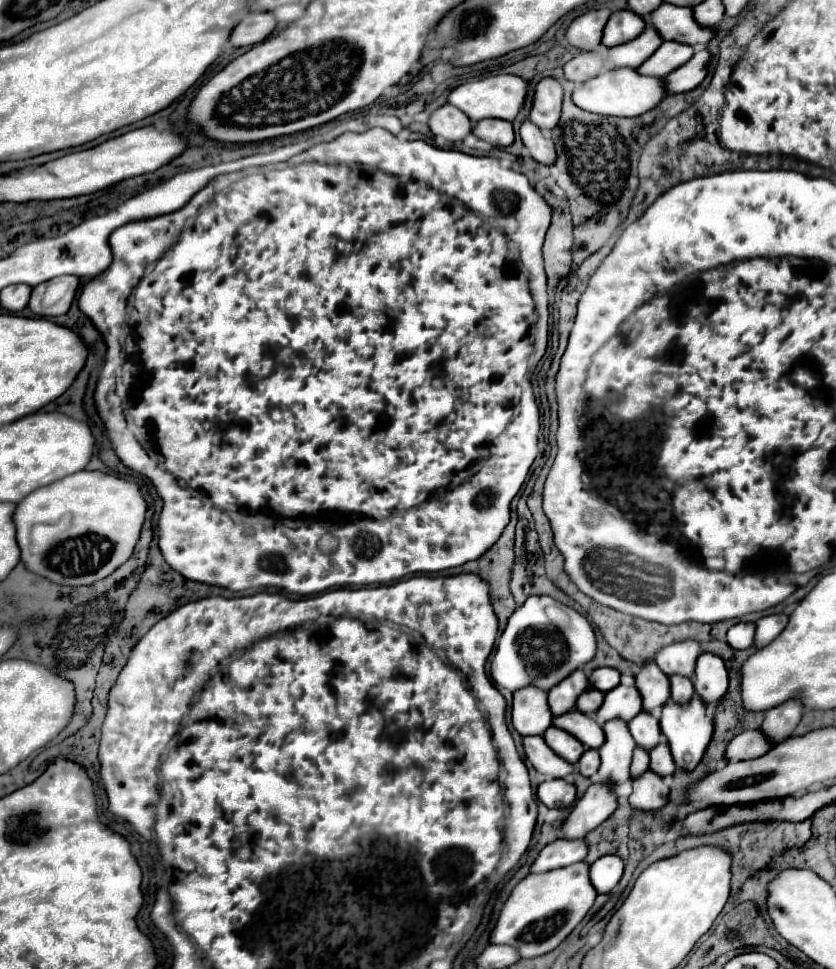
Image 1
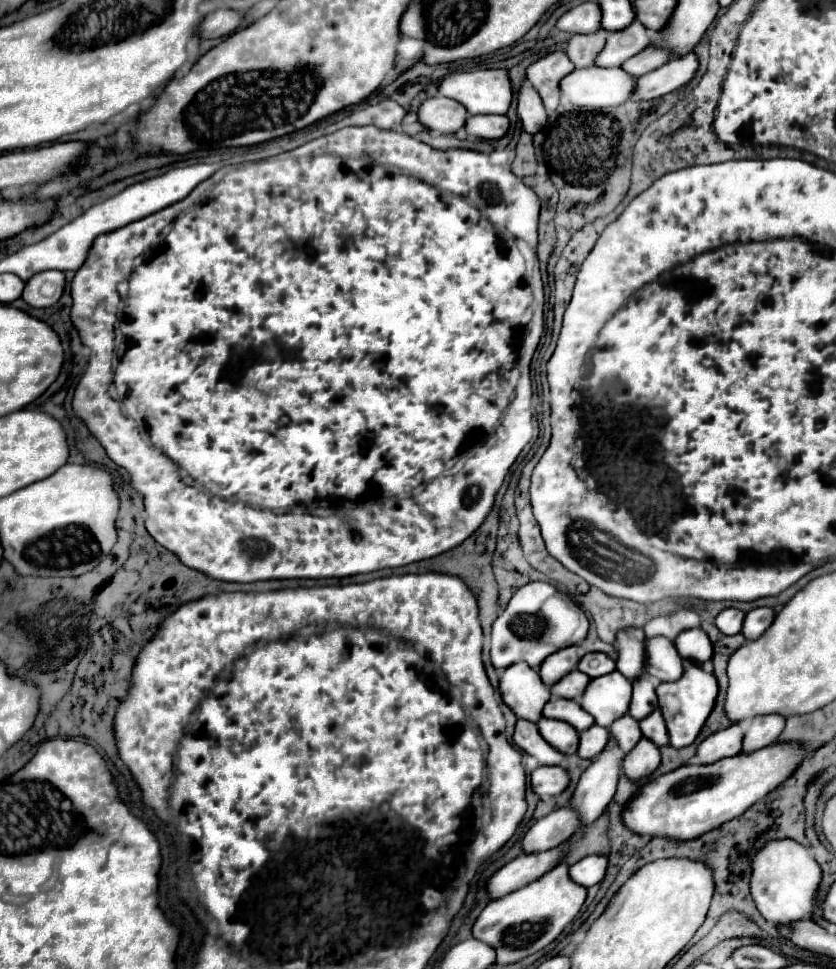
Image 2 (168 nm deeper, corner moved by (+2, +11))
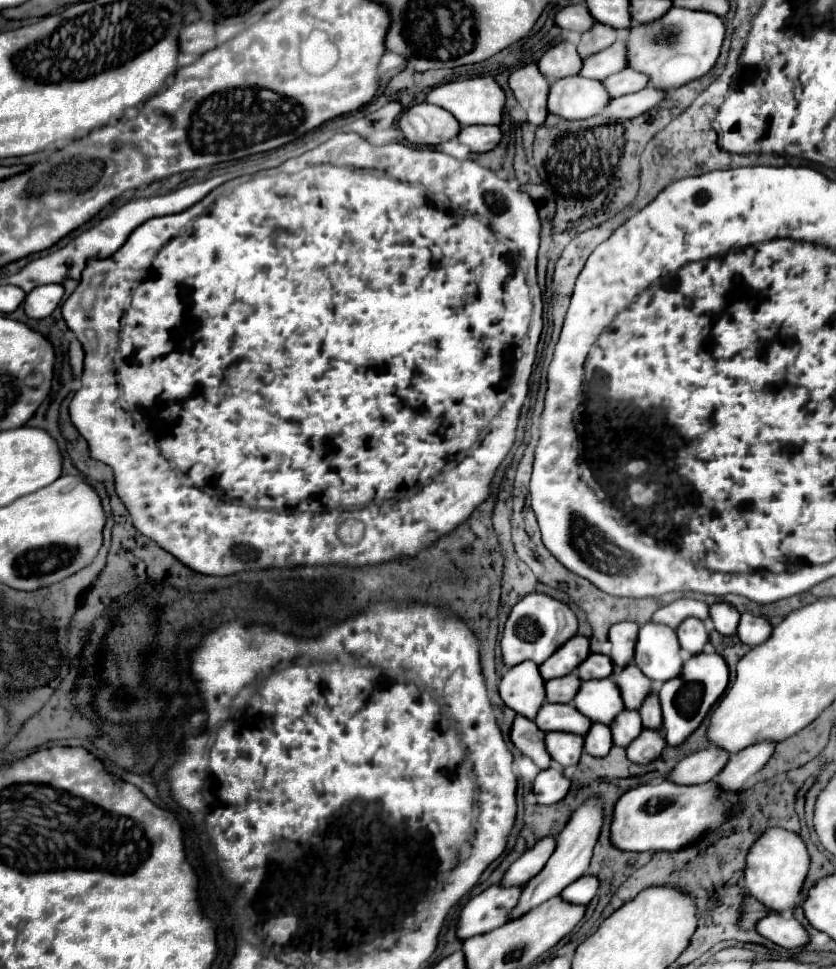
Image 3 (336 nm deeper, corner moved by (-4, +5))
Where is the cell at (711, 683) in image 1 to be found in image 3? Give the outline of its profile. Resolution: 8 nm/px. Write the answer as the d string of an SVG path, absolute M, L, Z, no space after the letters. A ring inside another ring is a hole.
M685 619L685 623L681 623L681 627L677 629L677 637L681 649L685 649L689 655L703 653L709 641L709 633L699 619Z

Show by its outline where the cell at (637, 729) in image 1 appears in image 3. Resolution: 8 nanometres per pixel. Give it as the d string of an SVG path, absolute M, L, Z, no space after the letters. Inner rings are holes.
M635 665L625 667L625 669L617 669L615 671L615 681L621 687L621 695L625 699L625 707L629 707L631 711L639 711L643 701L647 699L647 695L653 691L653 681L649 681L645 675L641 675L641 669Z

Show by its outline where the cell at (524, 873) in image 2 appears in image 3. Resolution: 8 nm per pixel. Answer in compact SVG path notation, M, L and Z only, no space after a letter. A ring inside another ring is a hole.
M497 883L485 889L481 895L473 897L461 911L457 937L469 939L473 935L491 931L501 923L507 923L513 907L517 907L519 903L523 889L525 885L503 887L501 883Z

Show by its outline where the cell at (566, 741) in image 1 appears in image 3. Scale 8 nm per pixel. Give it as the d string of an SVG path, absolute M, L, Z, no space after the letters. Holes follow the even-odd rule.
M549 731L545 735L545 747L553 761L561 765L577 765L583 753L583 737L565 731Z

